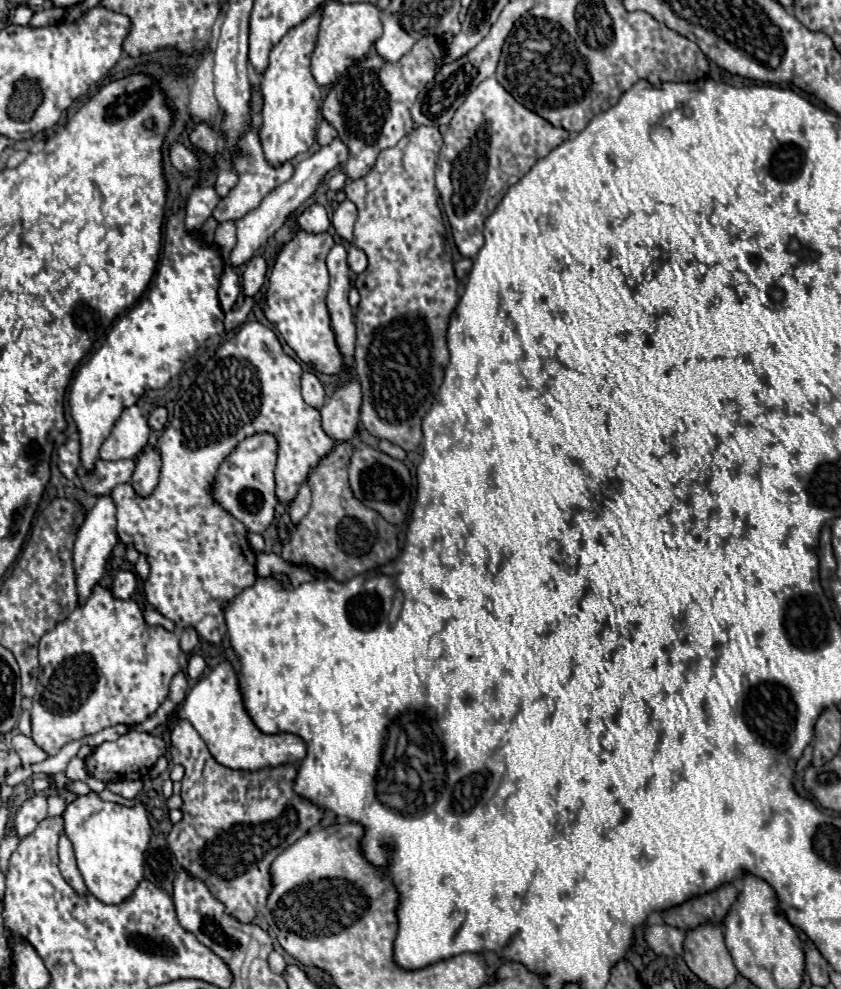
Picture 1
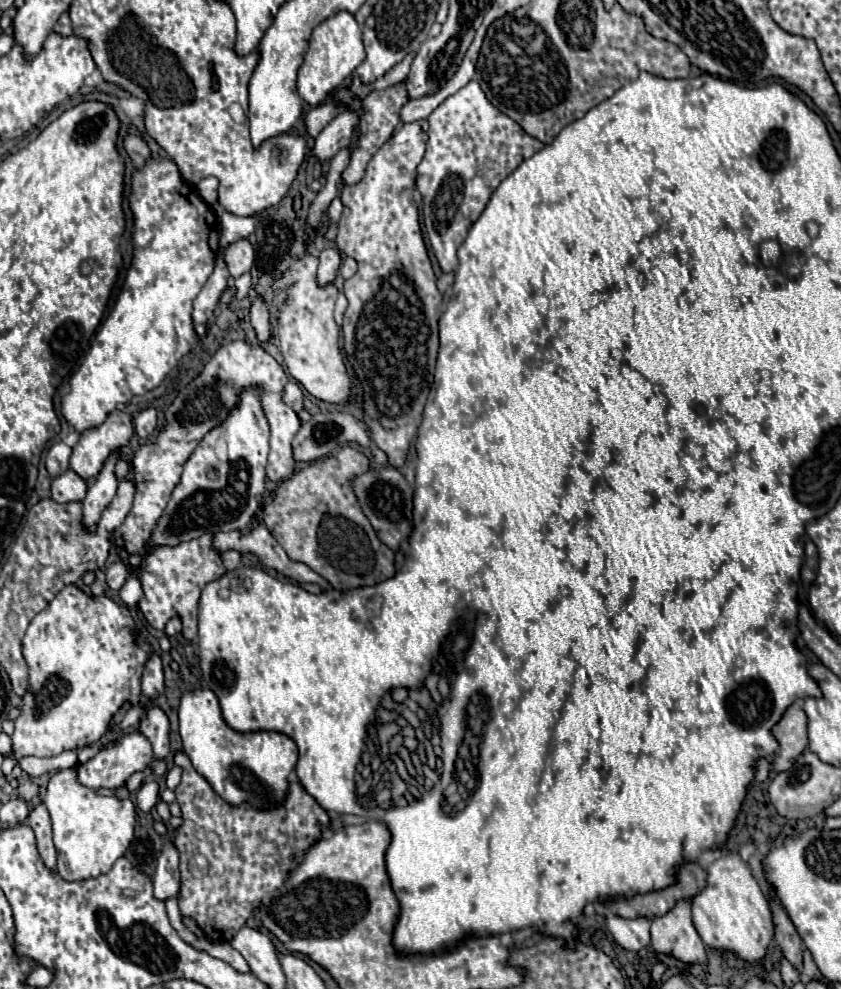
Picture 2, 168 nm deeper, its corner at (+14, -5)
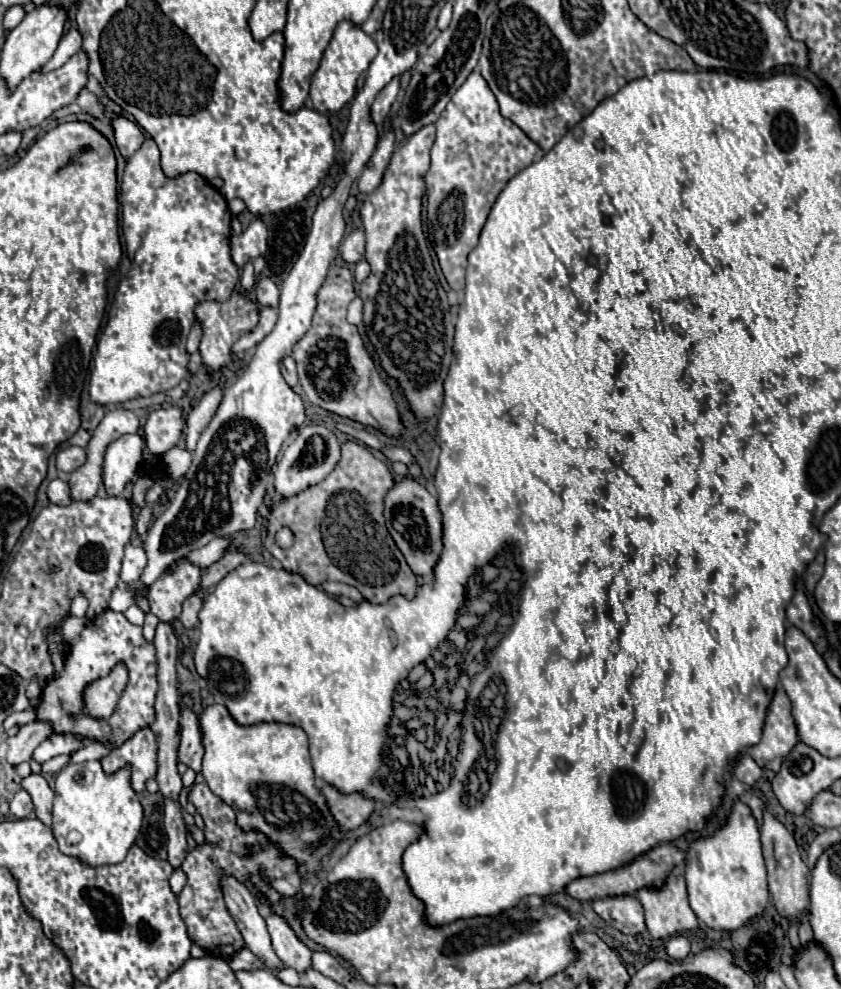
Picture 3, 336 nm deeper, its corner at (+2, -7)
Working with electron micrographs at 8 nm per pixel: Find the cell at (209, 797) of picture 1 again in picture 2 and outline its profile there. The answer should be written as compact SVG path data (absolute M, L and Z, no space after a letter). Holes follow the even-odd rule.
M178 752L174 764L182 766L182 782L176 786L176 802L182 808L184 824L176 828L174 846L180 854L180 892L178 906L184 918L192 918L210 942L230 942L234 932L238 932L254 908L262 902L266 894L278 890L288 874L304 860L306 852L324 836L330 826L328 812L302 788L296 774L290 776L290 792L284 806L276 810L254 810L250 804L240 804L232 808L226 804L210 784L192 768L188 756Z

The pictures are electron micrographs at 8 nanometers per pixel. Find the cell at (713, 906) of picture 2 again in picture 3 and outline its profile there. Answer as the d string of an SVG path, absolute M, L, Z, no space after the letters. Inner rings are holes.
M742 802L734 804L734 812L722 830L718 830L712 838L696 840L690 846L686 864L690 906L698 920L712 930L736 932L762 916L770 904L766 878L768 874L760 848L760 832L750 808Z

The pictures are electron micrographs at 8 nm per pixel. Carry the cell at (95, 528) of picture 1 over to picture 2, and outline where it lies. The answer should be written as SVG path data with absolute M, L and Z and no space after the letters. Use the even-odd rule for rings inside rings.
M114 450L106 458L106 464L102 466L96 480L88 486L88 494L82 500L82 504L84 504L84 526L88 530L94 530L96 522L100 520L102 510L112 502L112 498L116 494L118 478L114 476L114 466L116 466L118 458L120 458L120 450Z

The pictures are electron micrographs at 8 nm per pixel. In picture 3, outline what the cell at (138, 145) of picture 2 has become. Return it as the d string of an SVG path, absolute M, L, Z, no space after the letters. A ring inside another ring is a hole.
M116 118L112 124L114 124L114 136L116 136L116 146L118 146L120 154L124 158L130 158L132 154L136 154L140 150L146 136L128 118Z

